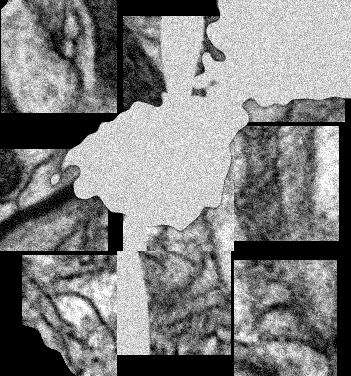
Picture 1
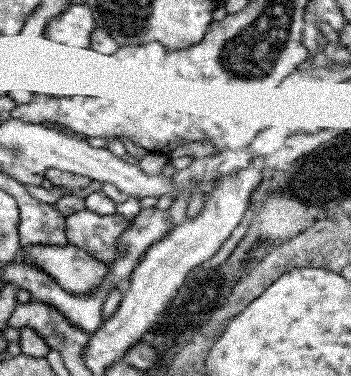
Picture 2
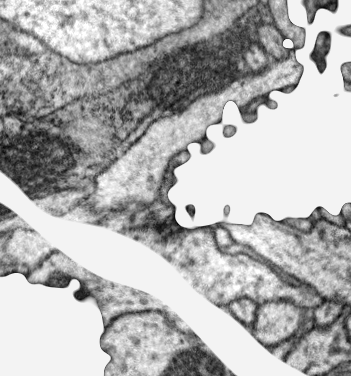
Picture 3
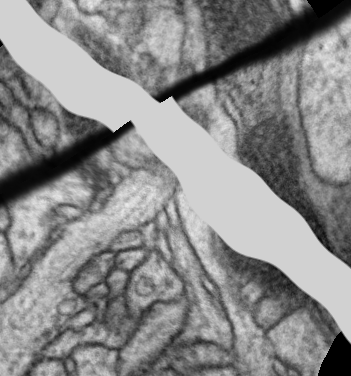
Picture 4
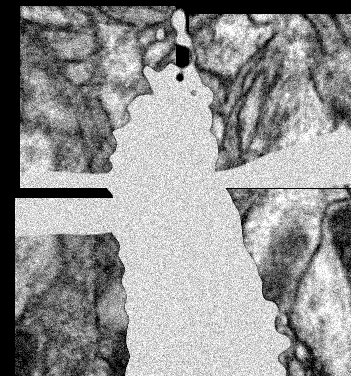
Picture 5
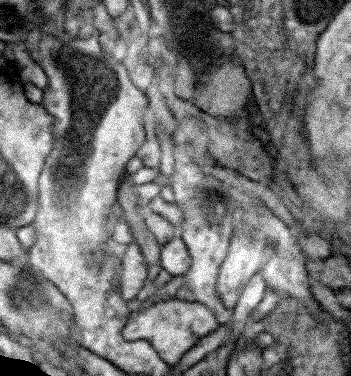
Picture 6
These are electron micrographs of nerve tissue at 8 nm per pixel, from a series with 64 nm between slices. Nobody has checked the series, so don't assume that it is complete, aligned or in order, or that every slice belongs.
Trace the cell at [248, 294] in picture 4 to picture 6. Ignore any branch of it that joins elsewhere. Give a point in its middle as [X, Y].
[316, 245]

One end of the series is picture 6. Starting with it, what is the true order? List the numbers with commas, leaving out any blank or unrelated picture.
6, 5, 1, 2, 3, 4

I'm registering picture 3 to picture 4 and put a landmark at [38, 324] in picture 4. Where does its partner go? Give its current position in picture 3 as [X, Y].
[346, 259]

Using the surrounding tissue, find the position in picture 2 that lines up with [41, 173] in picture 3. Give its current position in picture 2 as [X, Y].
[312, 173]

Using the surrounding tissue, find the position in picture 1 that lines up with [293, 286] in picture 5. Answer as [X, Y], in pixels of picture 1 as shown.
[74, 104]

